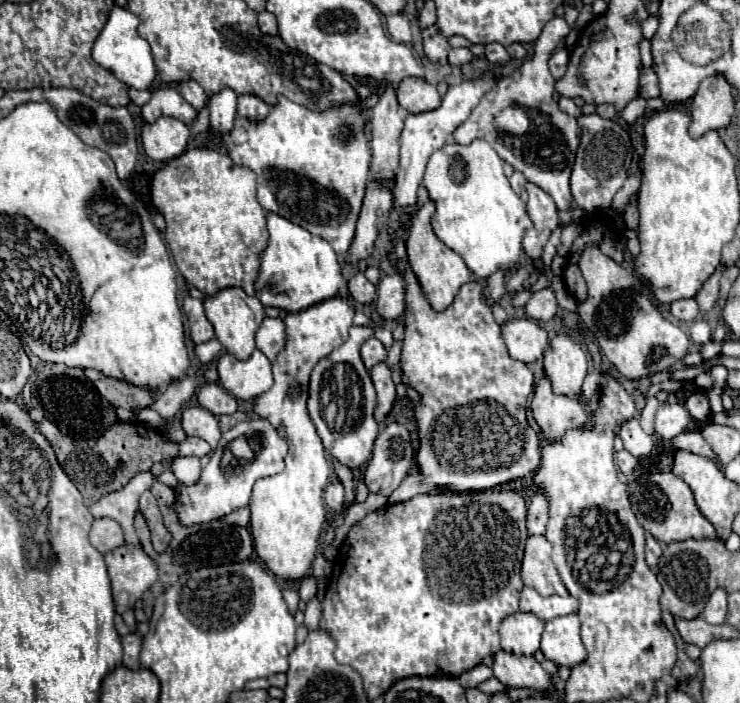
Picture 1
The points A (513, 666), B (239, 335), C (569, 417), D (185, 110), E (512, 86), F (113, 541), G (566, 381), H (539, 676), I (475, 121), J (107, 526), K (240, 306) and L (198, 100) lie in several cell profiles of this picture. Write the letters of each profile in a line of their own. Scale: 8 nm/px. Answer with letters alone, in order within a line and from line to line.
A H
B K
C
D
E I
F J
G
L

